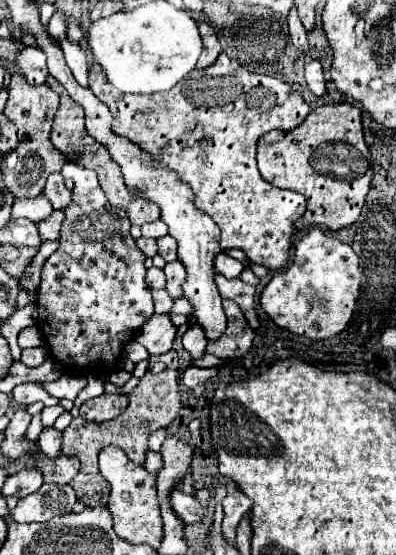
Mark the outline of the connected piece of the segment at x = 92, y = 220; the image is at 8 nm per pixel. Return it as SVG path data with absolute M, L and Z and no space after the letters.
M69 161L69 163L61 169L61 175L63 175L63 177L71 177L73 183L75 183L75 187L73 187L73 201L71 201L71 205L65 209L65 221L63 221L61 239L59 239L61 245L59 245L59 249L49 257L49 261L45 261L43 271L41 271L41 283L39 283L39 289L37 289L37 311L39 311L37 323L39 323L39 329L41 329L43 335L45 335L45 343L47 343L49 351L51 351L51 355L53 355L59 363L63 363L67 369L85 369L87 365L115 367L117 357L119 357L121 349L125 347L125 343L127 343L127 341L133 337L133 333L135 333L137 329L141 329L141 325L153 315L151 289L145 285L145 271L147 271L147 269L145 269L145 259L147 259L147 257L137 249L135 239L133 239L131 233L129 233L131 223L129 223L127 213L125 213L123 209L117 209L117 207L109 205L109 201L107 201L107 197L105 197L105 193L103 193L103 189L101 189L101 185L99 185L97 173L93 173L91 169L85 169L85 167L81 167L81 165L73 163L73 161Z

